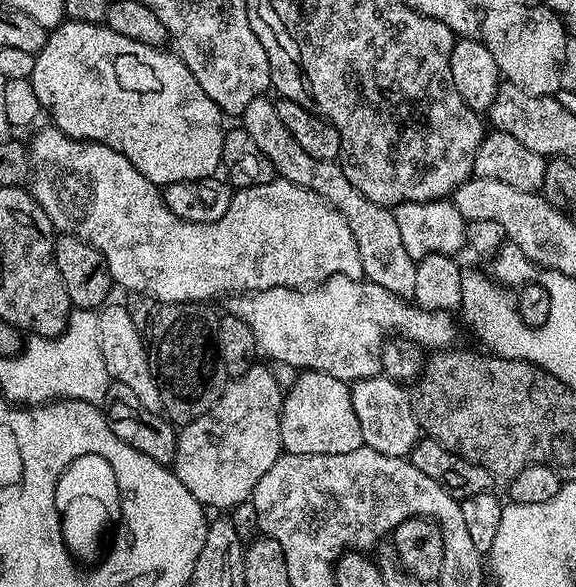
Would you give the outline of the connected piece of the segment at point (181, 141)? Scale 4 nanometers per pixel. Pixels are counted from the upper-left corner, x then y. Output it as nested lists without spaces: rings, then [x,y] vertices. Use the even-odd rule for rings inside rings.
[[[65,20],[49,32],[46,43],[36,54],[30,80],[41,110],[52,116],[51,124],[55,128],[79,141],[100,141],[126,155],[155,185],[163,187],[213,176],[222,165],[225,114],[202,91],[187,63],[175,52],[168,51],[126,39],[126,35],[118,35],[103,23],[91,25]]]

